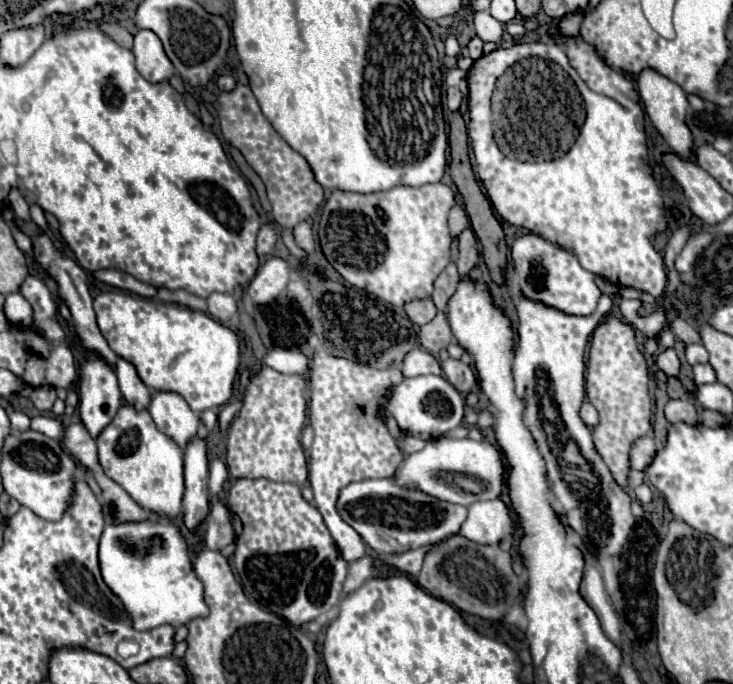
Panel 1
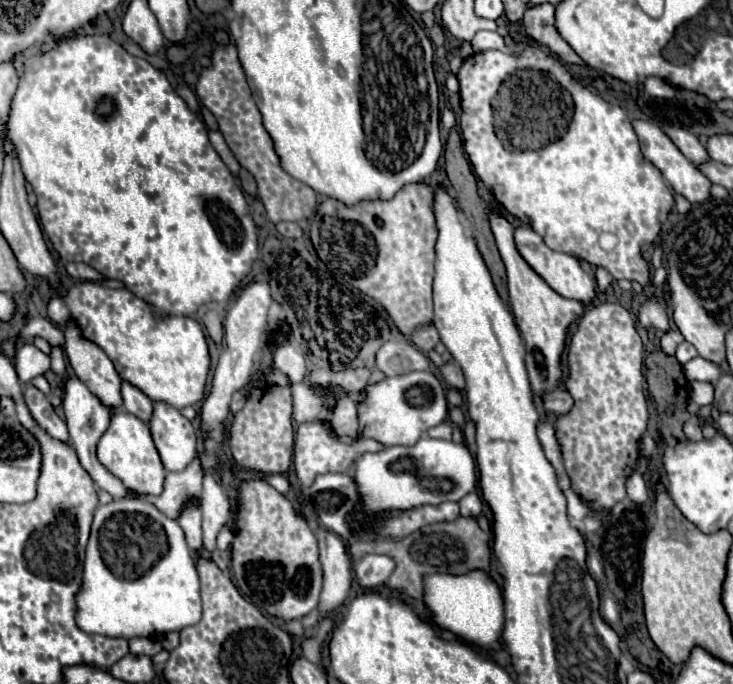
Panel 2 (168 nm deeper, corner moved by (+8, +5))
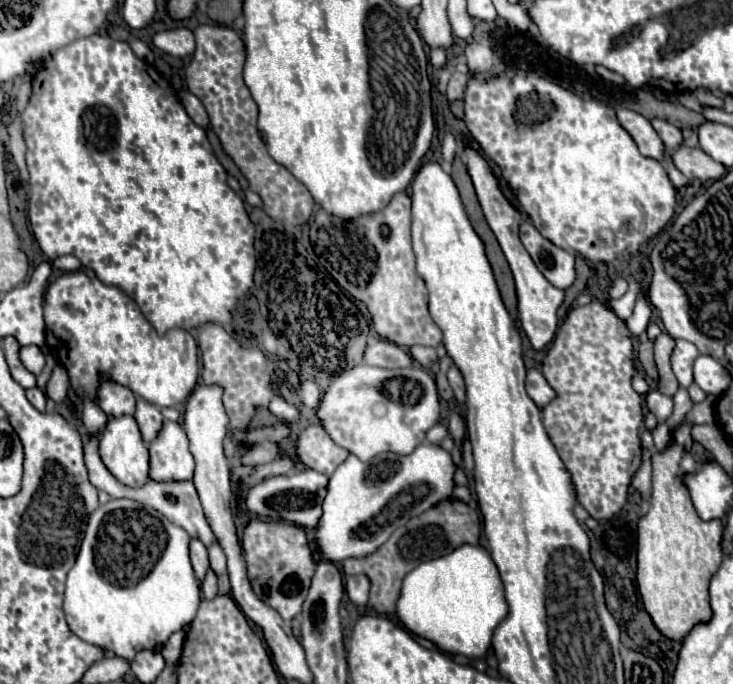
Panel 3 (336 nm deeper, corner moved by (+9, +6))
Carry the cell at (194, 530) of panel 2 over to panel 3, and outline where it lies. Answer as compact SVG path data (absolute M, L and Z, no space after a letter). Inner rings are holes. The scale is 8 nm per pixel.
M191 539L189 549L191 549L191 563L193 563L193 569L195 569L195 575L197 575L197 579L203 579L205 571L209 567L207 547L199 539Z

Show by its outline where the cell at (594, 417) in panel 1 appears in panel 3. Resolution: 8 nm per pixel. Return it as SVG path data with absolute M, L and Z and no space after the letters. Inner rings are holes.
M537 369L527 371L527 393L535 401L535 405L541 409L557 397L557 393L551 389L547 379Z

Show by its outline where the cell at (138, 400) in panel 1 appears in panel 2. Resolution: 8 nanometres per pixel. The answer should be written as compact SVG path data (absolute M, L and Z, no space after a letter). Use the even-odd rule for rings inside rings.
M122 382L122 396L124 396L124 410L138 416L144 424L148 424L152 418L154 402L130 382Z

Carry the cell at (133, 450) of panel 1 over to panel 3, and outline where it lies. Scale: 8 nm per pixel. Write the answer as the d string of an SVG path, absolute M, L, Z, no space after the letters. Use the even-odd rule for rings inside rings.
M121 415L121 417L111 417L107 421L107 427L101 433L99 439L99 455L105 467L127 487L139 487L151 481L149 477L149 453L147 445L141 437L139 425L133 415Z

